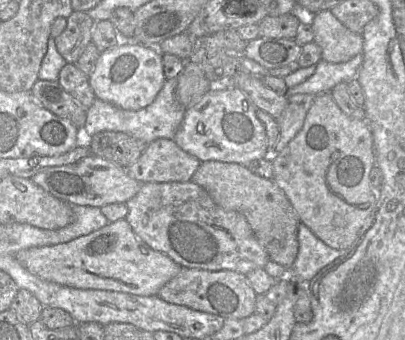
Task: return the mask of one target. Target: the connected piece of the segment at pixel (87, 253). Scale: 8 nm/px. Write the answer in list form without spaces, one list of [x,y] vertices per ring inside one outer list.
[[[125,219],[66,243],[20,250],[16,259],[31,274],[46,281],[79,289],[111,290],[139,296],[157,295],[183,268],[143,242]]]

